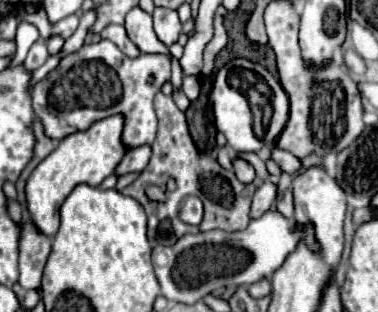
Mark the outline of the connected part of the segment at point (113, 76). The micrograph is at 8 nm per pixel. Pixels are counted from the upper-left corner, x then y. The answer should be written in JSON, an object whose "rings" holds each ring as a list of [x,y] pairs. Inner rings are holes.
{"rings":[[[101,40],[89,46],[85,44],[79,52],[65,56],[61,64],[45,80],[37,82],[33,88],[33,108],[37,112],[37,118],[45,126],[45,134],[57,140],[65,138],[71,132],[89,128],[91,122],[101,120],[105,116],[123,114],[123,144],[127,148],[135,148],[141,144],[151,144],[155,140],[157,116],[153,110],[153,96],[169,78],[171,64],[167,54],[141,54],[139,58],[129,58],[113,42]],[[151,74],[157,76],[157,84],[147,82]]]}

